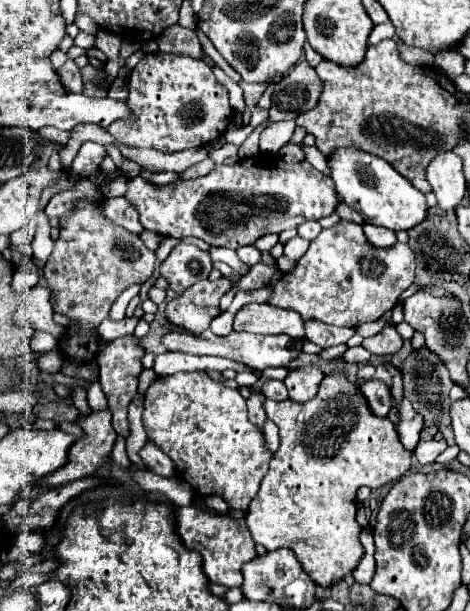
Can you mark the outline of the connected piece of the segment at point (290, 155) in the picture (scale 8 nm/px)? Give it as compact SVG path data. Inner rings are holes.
M285 144L279 154L281 154L281 158L287 160L289 164L299 164L299 162L305 160L303 148L301 148L301 146L295 146L295 144Z

